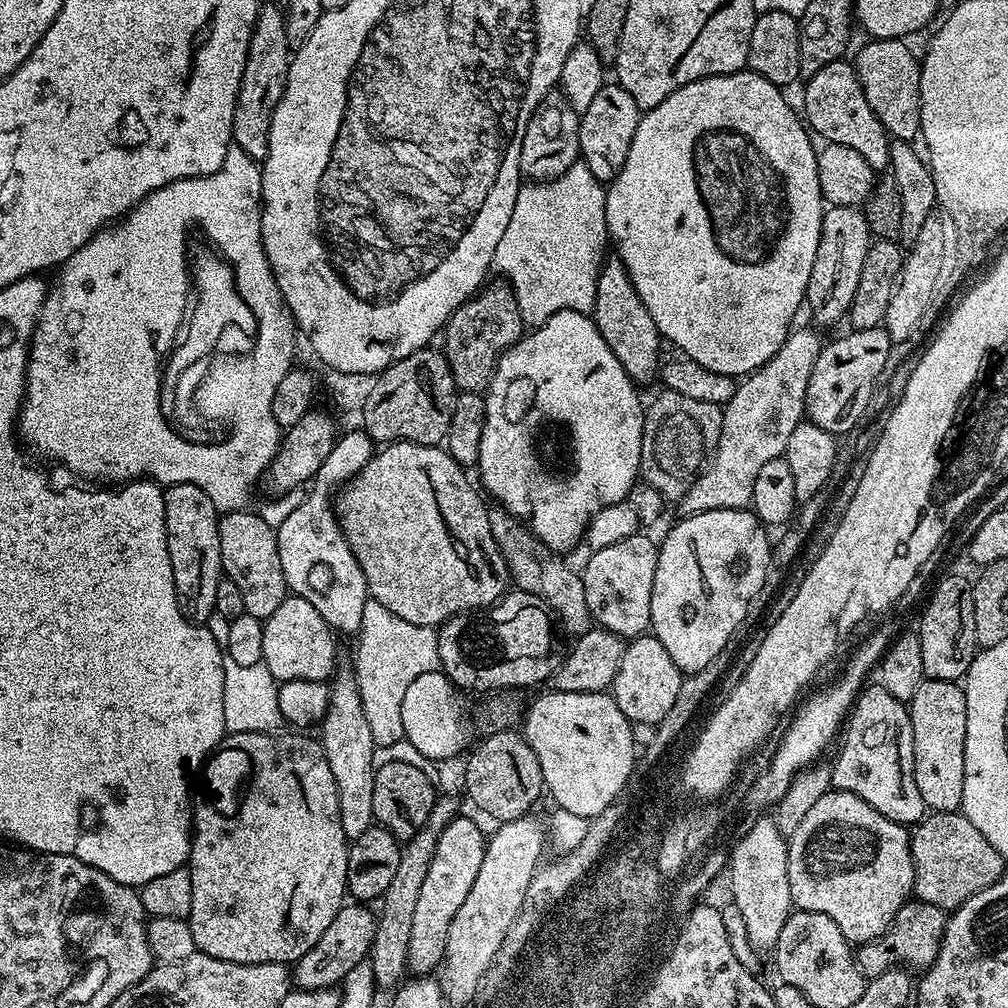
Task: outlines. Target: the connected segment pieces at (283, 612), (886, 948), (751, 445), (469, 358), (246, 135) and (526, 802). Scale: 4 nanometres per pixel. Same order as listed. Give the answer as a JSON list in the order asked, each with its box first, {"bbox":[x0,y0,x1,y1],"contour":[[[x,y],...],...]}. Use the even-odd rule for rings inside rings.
[{"bbox":[262,594,336,682],"contour":[[[291,594],[285,596],[282,606],[278,606],[278,610],[274,610],[274,614],[270,614],[270,618],[263,621],[263,625],[262,662],[276,681],[324,682],[333,675],[332,667],[336,664],[336,644],[332,641],[333,629],[328,627],[322,614],[318,614],[318,610],[314,610],[314,606],[306,602],[306,598]]]},{"bbox":[855,898,948,977],"contour":[[[915,898],[902,905],[898,914],[892,917],[892,925],[876,940],[859,945],[855,953],[856,962],[865,977],[881,976],[891,968],[903,966],[905,969],[928,969],[938,958],[940,943],[944,937],[944,927],[948,924],[945,909],[934,906],[930,902],[922,902]]]},{"bbox":[678,329,824,517],"contour":[[[809,329],[791,331],[782,347],[763,366],[737,383],[736,393],[722,408],[722,426],[716,451],[713,452],[712,459],[708,461],[703,471],[687,485],[684,495],[678,501],[681,517],[697,516],[703,512],[723,508],[747,509],[752,503],[754,482],[758,478],[758,473],[762,471],[762,466],[766,466],[766,462],[771,460],[781,459],[787,453],[790,434],[794,434],[794,430],[805,419],[806,386],[810,382],[810,372],[814,370],[814,362],[824,345],[823,339],[820,340],[814,332],[816,330]]]},{"bbox":[442,284,526,393],"contour":[[[501,284],[477,291],[471,300],[453,312],[442,329],[442,351],[460,392],[487,393],[488,384],[496,372],[496,361],[507,348],[517,344],[521,336],[525,335],[526,325],[520,316],[516,295],[512,293],[511,287]]]},{"bbox":[232,3,290,162],"contour":[[[261,3],[260,13],[250,38],[246,66],[242,70],[242,82],[234,106],[234,122],[232,123],[232,143],[257,162],[263,161],[264,155],[268,152],[270,122],[286,90],[289,63],[290,45],[286,38],[284,12],[277,8],[275,3]]]},{"bbox":[464,730,545,822],"contour":[[[516,730],[493,732],[485,737],[485,740],[472,753],[471,751],[467,753],[468,765],[464,768],[464,784],[468,787],[468,796],[472,799],[473,806],[478,811],[493,816],[496,822],[517,820],[519,816],[529,815],[533,811],[532,807],[540,800],[540,792],[542,796],[545,791],[544,775],[542,766],[538,762],[538,754],[534,754],[528,741]]]}]

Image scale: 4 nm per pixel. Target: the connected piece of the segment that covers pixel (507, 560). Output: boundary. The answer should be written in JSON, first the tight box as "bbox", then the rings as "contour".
{"bbox":[488,506,594,638],"contour":[[[496,506],[489,511],[488,517],[492,523],[492,533],[496,545],[502,553],[503,563],[512,571],[512,580],[521,592],[529,592],[535,600],[543,602],[549,613],[564,627],[564,632],[571,638],[586,634],[593,627],[594,621],[586,606],[586,590],[584,578],[570,565],[564,564],[564,556],[547,548],[533,532],[516,517],[511,516],[506,509]]]}

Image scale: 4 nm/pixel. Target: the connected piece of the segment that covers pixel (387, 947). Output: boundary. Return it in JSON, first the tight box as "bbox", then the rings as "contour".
{"bbox":[370,795,458,990],"contour":[[[441,795],[436,801],[434,810],[430,810],[430,818],[425,822],[424,826],[416,831],[414,838],[406,841],[406,845],[401,847],[401,862],[398,865],[398,870],[395,871],[394,880],[385,890],[382,895],[382,903],[384,909],[378,912],[378,925],[374,942],[372,943],[372,951],[370,953],[370,963],[372,965],[372,973],[376,978],[377,989],[389,990],[395,989],[397,985],[405,979],[408,972],[408,950],[410,948],[410,925],[414,923],[414,910],[418,903],[418,894],[422,891],[422,882],[426,882],[426,870],[430,870],[430,862],[434,858],[434,850],[438,846],[438,840],[443,830],[452,820],[455,820],[458,815],[456,809],[456,800],[452,796]]]}

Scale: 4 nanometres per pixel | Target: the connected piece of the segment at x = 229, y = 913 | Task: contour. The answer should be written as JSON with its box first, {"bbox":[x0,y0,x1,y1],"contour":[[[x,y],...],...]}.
{"bbox":[187,730,350,965],"contour":[[[296,730],[284,732],[234,732],[236,740],[225,735],[224,739],[228,744],[236,744],[236,748],[244,748],[252,760],[256,760],[256,784],[252,784],[252,796],[248,796],[248,804],[244,806],[244,824],[250,826],[246,828],[248,836],[244,838],[244,846],[234,846],[234,848],[206,848],[202,842],[192,844],[192,850],[188,854],[187,870],[190,878],[194,882],[194,906],[190,910],[187,922],[192,927],[194,942],[197,949],[206,956],[213,956],[226,962],[235,964],[286,964],[295,965],[296,961],[311,950],[330,930],[330,922],[340,913],[340,909],[346,903],[346,893],[348,889],[348,853],[350,842],[344,837],[342,830],[342,818],[340,817],[340,803],[338,802],[338,786],[334,782],[334,774],[330,772],[330,762],[326,762],[324,748],[320,745],[319,739],[308,737],[308,734],[301,734]]]}

